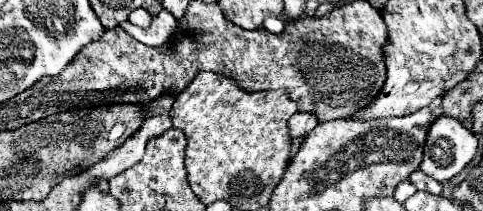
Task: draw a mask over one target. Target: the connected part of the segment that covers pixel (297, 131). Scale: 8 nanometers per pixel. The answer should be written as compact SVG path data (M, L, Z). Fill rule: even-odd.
M294 113L294 115L290 117L290 121L288 121L288 129L290 129L292 139L306 135L306 133L312 131L316 125L318 125L318 119L316 119L314 115L308 115L308 113Z

